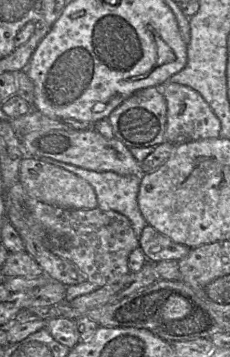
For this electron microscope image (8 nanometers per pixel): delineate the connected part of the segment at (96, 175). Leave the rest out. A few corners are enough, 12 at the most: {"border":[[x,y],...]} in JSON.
{"border":[[41,160],[90,183],[98,207],[126,216],[140,238],[148,224],[138,203],[142,176],[96,172]]}

